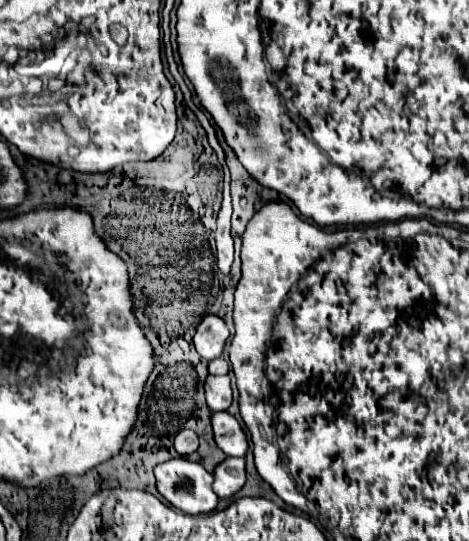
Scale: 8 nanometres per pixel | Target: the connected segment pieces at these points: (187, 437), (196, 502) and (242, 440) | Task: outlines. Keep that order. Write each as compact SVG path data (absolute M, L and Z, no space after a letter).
M180 431L174 439L174 447L180 455L190 455L198 449L198 435L194 431Z
M174 457L170 461L164 461L160 465L154 467L156 473L156 483L158 483L158 491L162 493L162 497L172 503L174 507L178 507L184 513L190 515L200 515L200 513L210 513L216 509L218 505L218 495L212 491L212 473L208 473L200 463L190 461L186 457Z
M212 413L214 441L228 457L244 457L248 451L246 435L240 423L230 413Z

